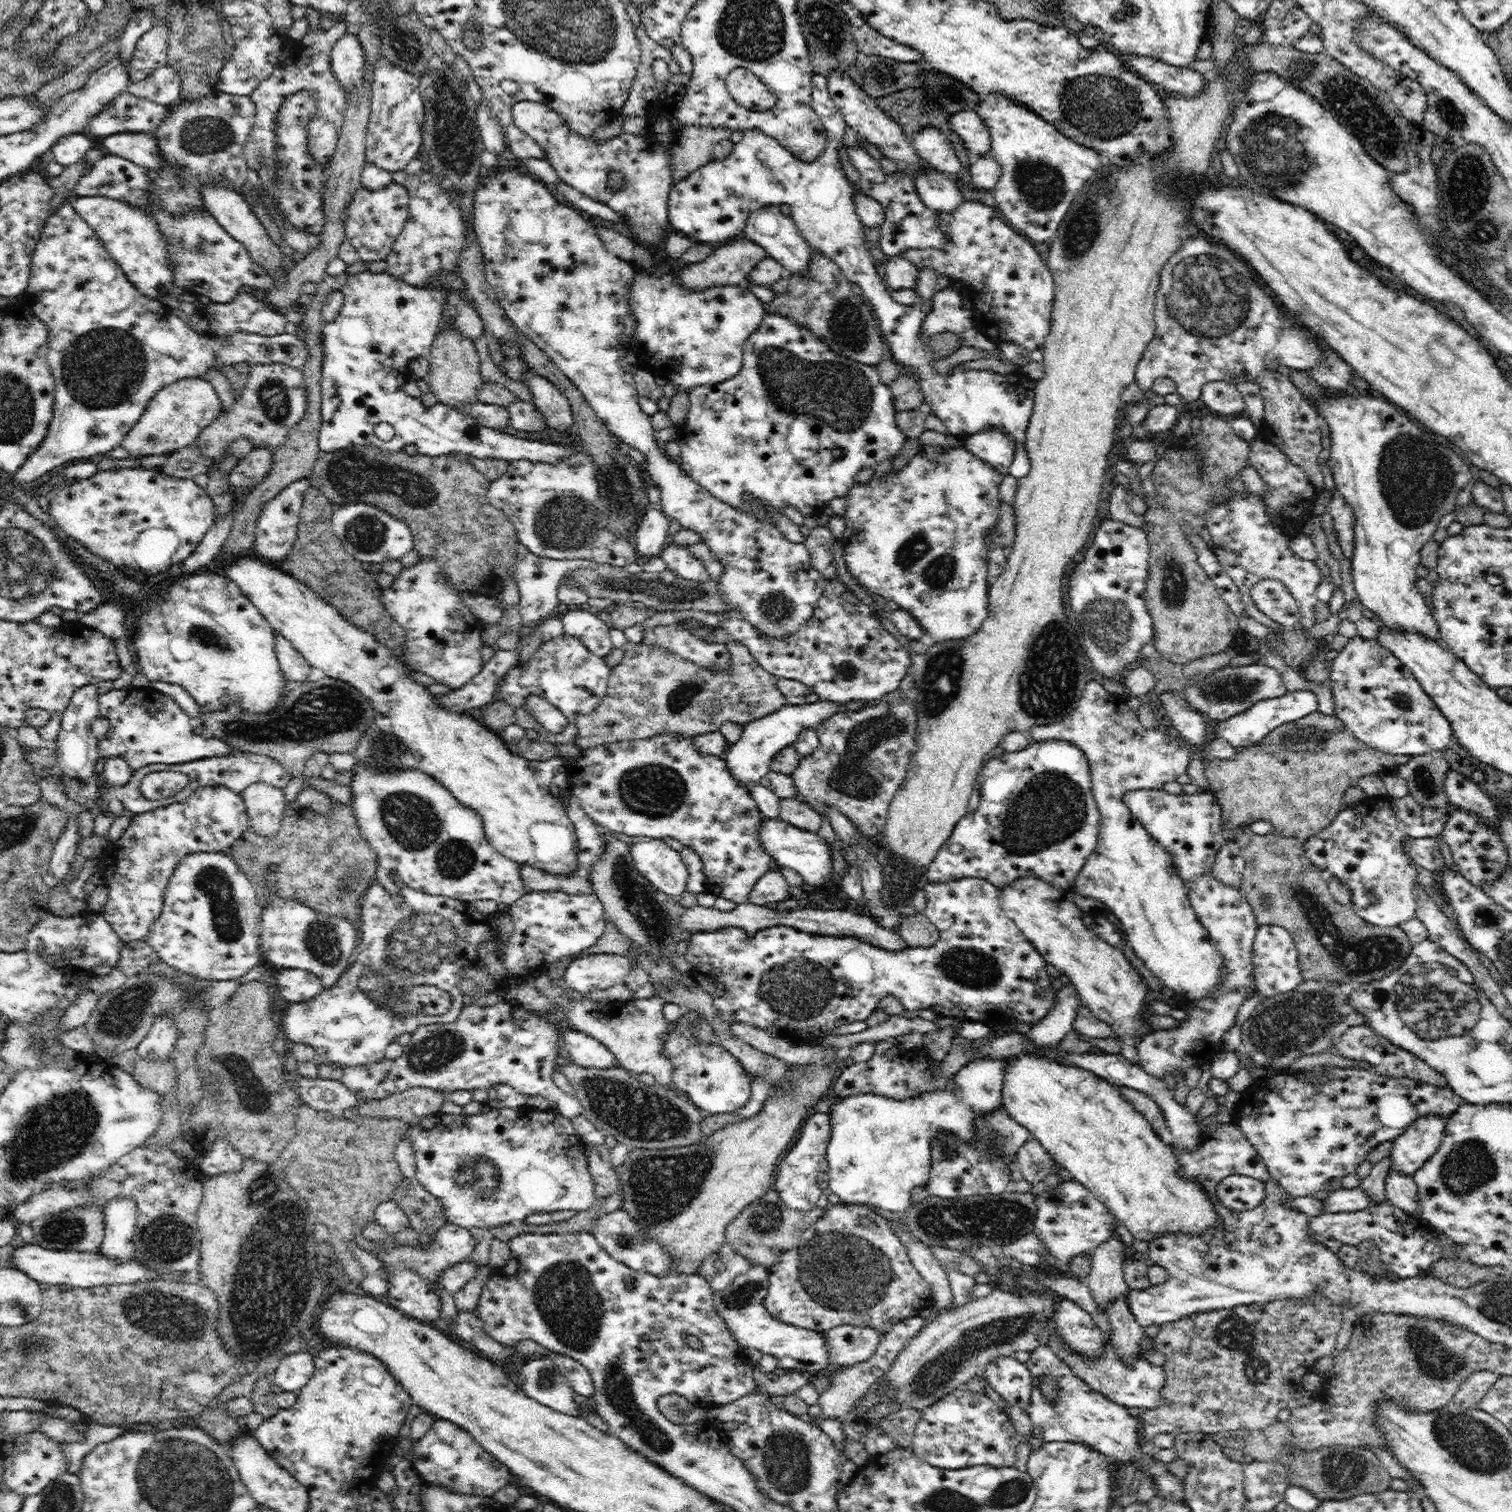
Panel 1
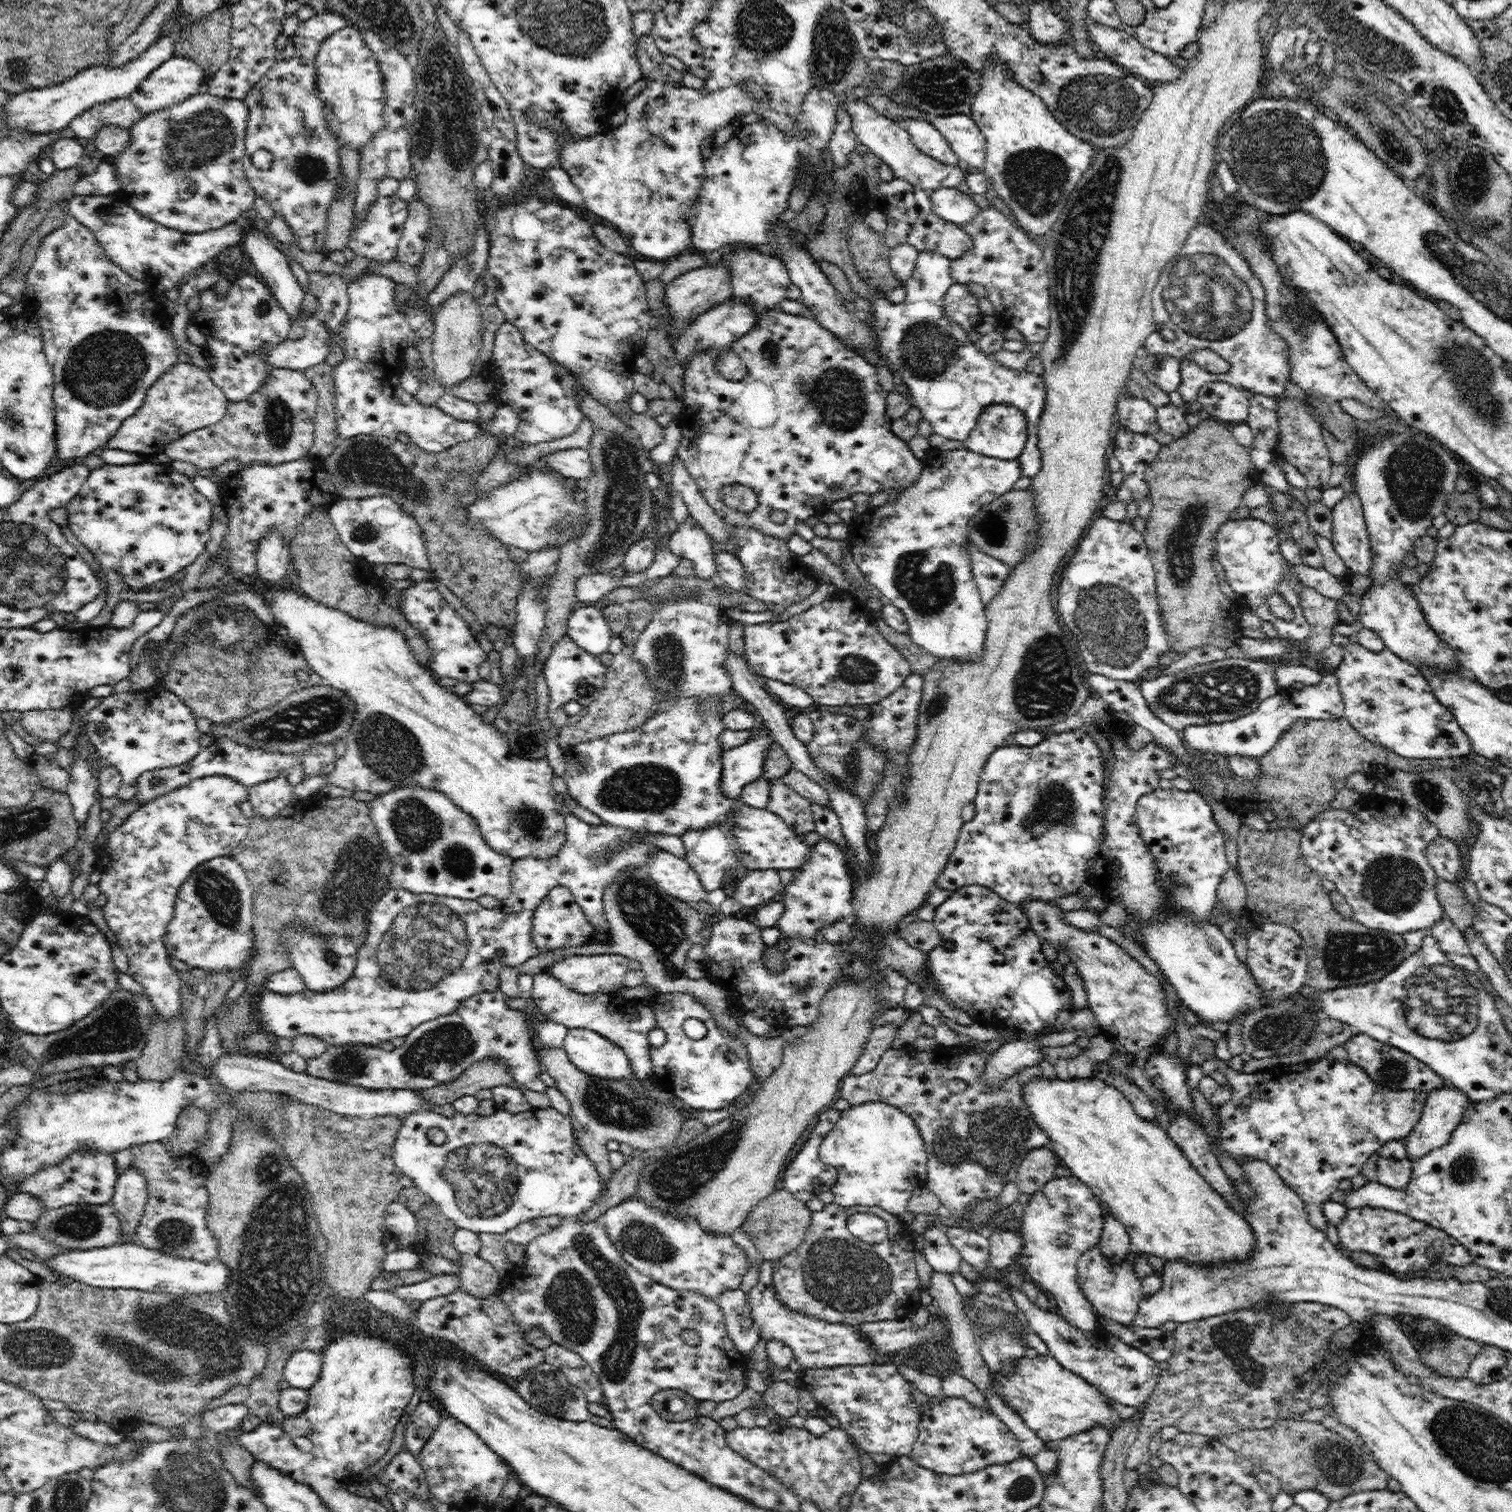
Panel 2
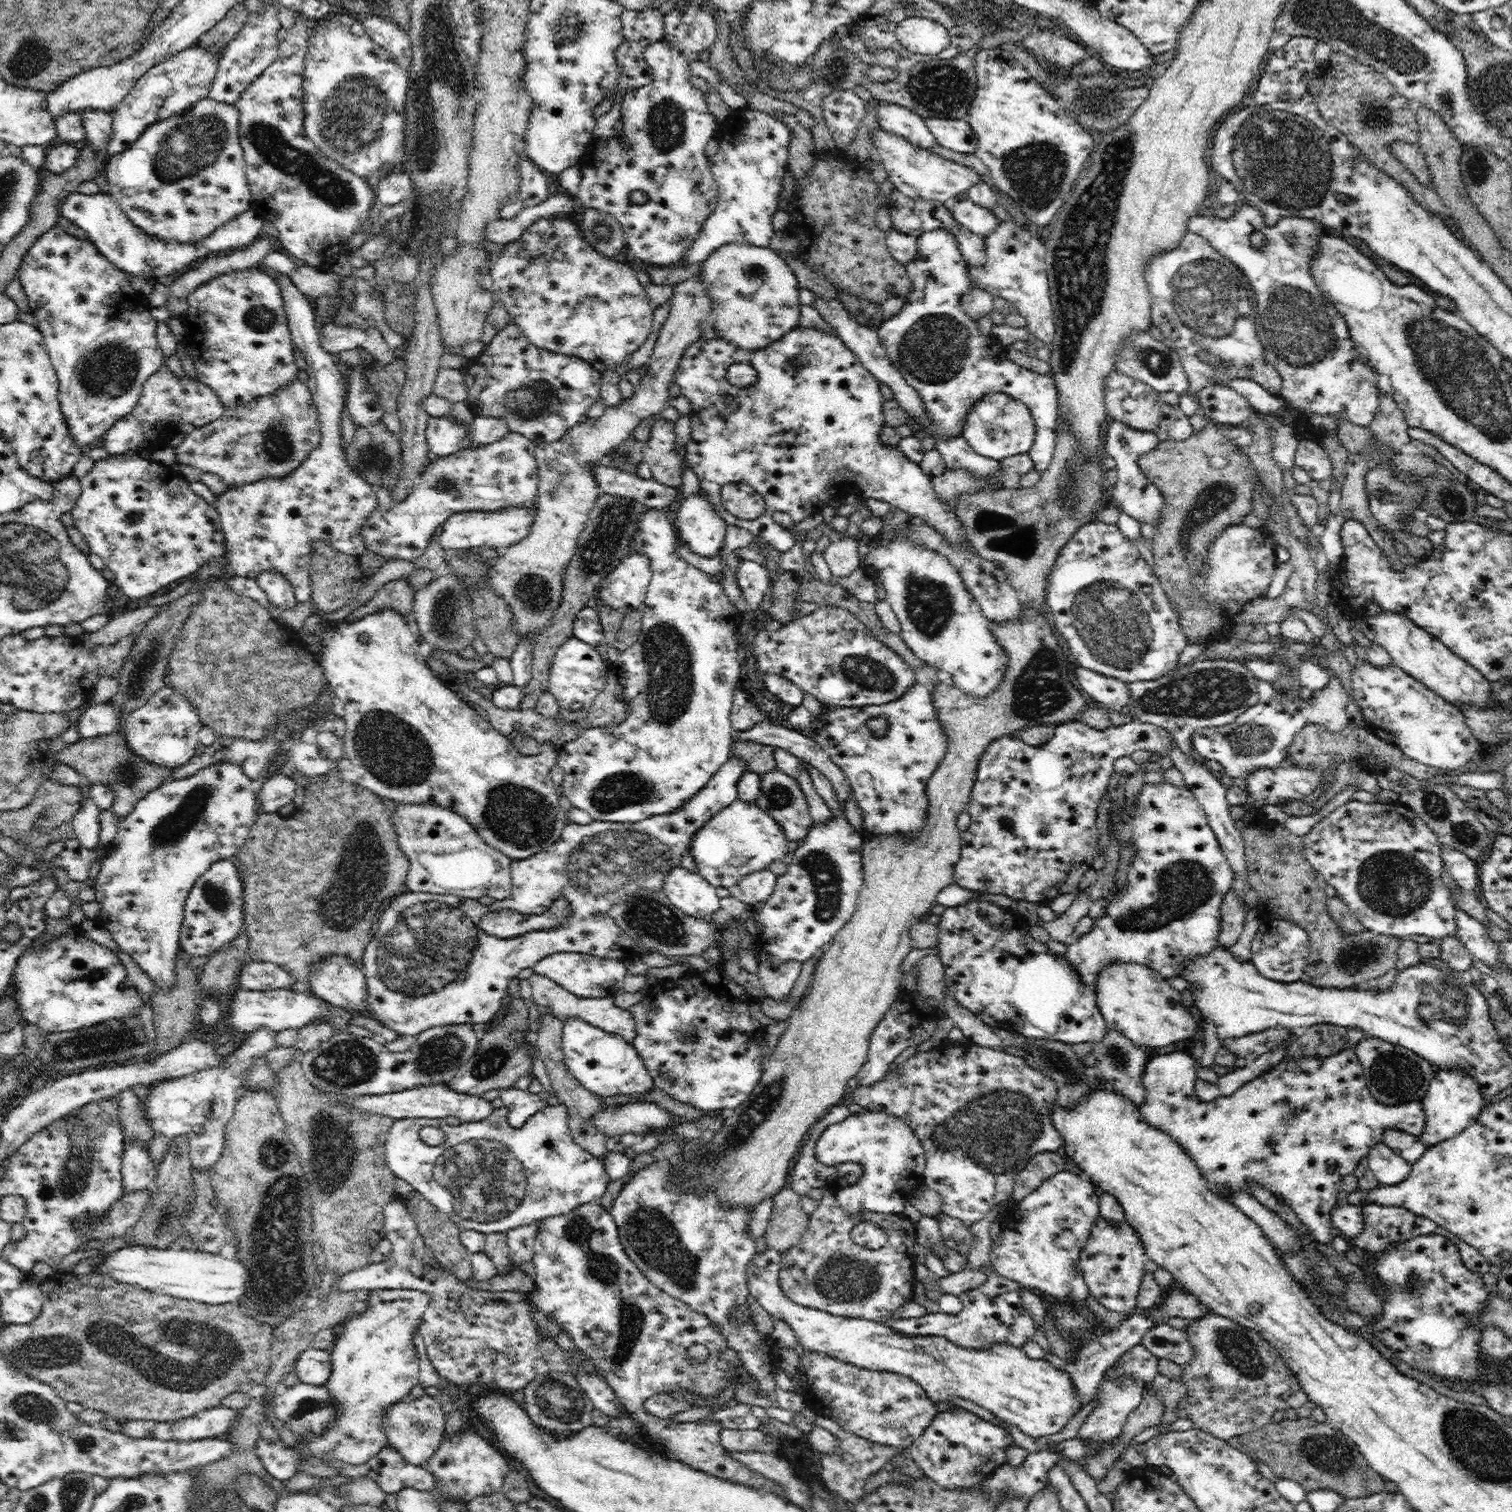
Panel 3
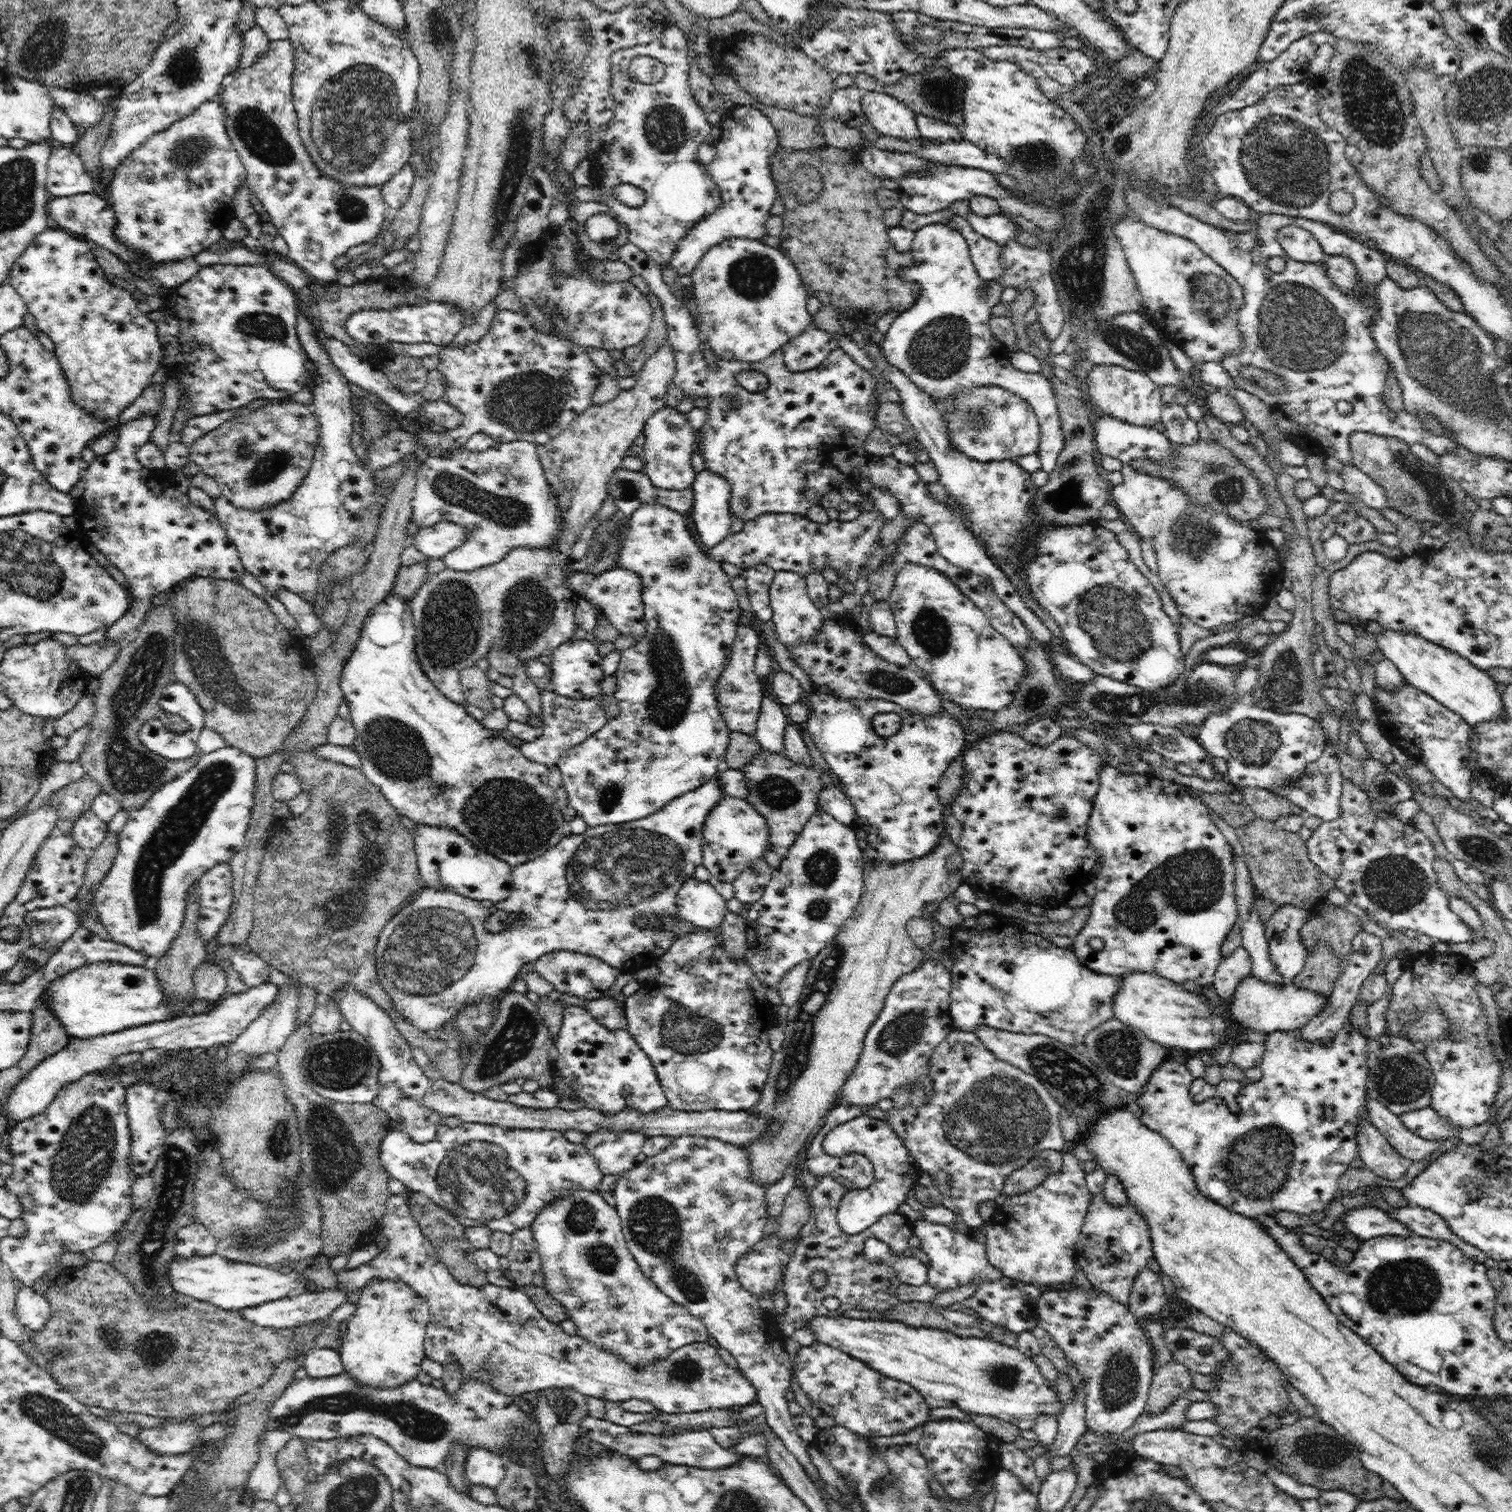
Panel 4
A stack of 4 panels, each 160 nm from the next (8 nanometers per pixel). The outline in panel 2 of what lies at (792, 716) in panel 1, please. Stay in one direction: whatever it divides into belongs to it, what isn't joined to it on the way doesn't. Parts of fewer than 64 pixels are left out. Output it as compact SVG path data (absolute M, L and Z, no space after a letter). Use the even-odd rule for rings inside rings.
M760 722L752 730L750 741L723 752L721 789L726 797L740 798L746 784L764 777L764 760L774 738Z

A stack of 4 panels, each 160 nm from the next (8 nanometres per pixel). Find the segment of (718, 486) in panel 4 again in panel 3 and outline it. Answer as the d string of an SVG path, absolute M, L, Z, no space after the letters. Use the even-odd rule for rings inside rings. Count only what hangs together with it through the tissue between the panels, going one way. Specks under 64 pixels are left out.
M702 490L690 494L681 500L676 509L677 534L680 540L684 540L688 547L698 554L698 556L711 557L718 555L720 548L723 547L726 534L726 521L718 515L712 503L706 499Z

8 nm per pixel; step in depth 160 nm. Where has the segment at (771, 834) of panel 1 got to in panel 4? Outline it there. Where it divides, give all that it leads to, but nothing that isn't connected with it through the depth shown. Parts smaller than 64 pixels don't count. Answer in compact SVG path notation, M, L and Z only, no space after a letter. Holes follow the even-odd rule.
M728 794L722 796L722 800L714 806L714 810L705 819L703 837L705 842L702 847L703 865L710 871L712 879L716 878L721 882L733 883L771 847L766 818L746 800L734 798Z

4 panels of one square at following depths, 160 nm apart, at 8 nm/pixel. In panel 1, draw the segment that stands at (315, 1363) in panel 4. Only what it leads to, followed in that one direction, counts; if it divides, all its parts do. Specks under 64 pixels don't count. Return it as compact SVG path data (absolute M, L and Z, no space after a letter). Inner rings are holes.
M302 1348L295 1354L290 1354L280 1360L273 1368L272 1381L283 1391L298 1392L314 1374L314 1354L307 1348Z

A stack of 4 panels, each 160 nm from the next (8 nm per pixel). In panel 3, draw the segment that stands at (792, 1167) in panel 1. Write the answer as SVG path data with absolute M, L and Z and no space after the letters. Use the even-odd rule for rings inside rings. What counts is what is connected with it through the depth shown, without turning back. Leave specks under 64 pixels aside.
M838 1104L834 1108L830 1109L830 1112L826 1113L826 1116L823 1116L818 1122L815 1122L811 1129L809 1130L806 1140L802 1144L802 1152L800 1154L799 1160L796 1162L794 1169L792 1170L791 1178L792 1184L791 1187L798 1193L800 1196L807 1195L812 1188L822 1188L829 1189L832 1192L840 1190L840 1188L846 1188L846 1186L852 1186L860 1180L862 1176L862 1165L856 1162L845 1162L838 1163L837 1165L825 1165L822 1164L816 1156L815 1144L820 1138L822 1131L825 1128L828 1128L831 1124L836 1124L842 1122L846 1116L850 1116L851 1112L848 1110L848 1105Z

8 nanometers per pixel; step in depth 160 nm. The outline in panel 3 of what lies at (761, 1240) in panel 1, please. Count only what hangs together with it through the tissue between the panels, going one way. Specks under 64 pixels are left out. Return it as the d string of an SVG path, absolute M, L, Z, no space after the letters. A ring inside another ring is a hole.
M792 1187L780 1189L774 1196L773 1214L764 1237L768 1250L778 1250L781 1254L795 1246L808 1229L809 1216L801 1207L801 1196Z

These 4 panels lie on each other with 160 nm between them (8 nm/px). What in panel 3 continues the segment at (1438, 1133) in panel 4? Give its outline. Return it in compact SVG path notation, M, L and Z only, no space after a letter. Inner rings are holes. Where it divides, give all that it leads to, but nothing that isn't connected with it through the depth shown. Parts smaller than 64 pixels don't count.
M1346 1044L1345 1047L1335 1055L1325 1057L1305 1056L1298 1058L1284 1057L1278 1064L1270 1067L1267 1071L1260 1073L1258 1078L1246 1082L1242 1088L1236 1090L1234 1094L1230 1096L1220 1095L1218 1098L1211 1100L1210 1102L1204 1102L1195 1095L1195 1089L1193 1085L1193 1059L1190 1053L1185 1051L1171 1052L1165 1054L1158 1054L1153 1058L1149 1058L1146 1068L1144 1068L1144 1074L1142 1074L1143 1085L1146 1089L1146 1098L1139 1106L1139 1111L1143 1114L1143 1117L1156 1129L1163 1130L1166 1134L1169 1134L1182 1148L1192 1157L1192 1160L1197 1164L1202 1176L1207 1180L1210 1188L1220 1194L1226 1199L1230 1199L1230 1194L1236 1192L1236 1190L1248 1190L1250 1191L1250 1184L1248 1182L1256 1182L1260 1184L1264 1190L1268 1190L1274 1195L1281 1196L1285 1204L1289 1204L1293 1208L1293 1212L1297 1214L1297 1218L1309 1228L1310 1233L1313 1235L1314 1242L1318 1243L1332 1243L1333 1236L1331 1229L1331 1212L1334 1206L1337 1206L1336 1196L1340 1192L1340 1180L1342 1176L1346 1174L1353 1174L1360 1162L1361 1158L1364 1158L1372 1145L1382 1141L1384 1131L1387 1128L1398 1128L1401 1131L1420 1136L1424 1126L1426 1126L1426 1115L1424 1115L1424 1109L1421 1102L1406 1102L1406 1104L1398 1104L1398 1106L1386 1106L1380 1104L1372 1093L1369 1091L1365 1078L1363 1077L1363 1066L1356 1055L1355 1048Z

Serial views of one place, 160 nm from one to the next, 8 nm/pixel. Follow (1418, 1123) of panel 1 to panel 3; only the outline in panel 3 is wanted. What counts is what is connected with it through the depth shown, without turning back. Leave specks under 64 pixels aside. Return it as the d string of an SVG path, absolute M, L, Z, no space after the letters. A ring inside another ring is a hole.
M1444 1068L1437 1070L1421 1103L1426 1115L1426 1126L1419 1137L1426 1146L1438 1144L1462 1132L1472 1120L1480 1116L1480 1110L1486 1105L1480 1093L1480 1085L1472 1076L1466 1075L1462 1069Z

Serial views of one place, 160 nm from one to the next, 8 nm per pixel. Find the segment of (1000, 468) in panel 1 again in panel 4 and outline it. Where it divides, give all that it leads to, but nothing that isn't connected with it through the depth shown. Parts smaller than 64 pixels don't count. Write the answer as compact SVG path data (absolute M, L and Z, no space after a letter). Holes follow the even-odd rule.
M998 385L977 387L958 392L948 398L943 407L936 403L946 421L951 445L980 462L1014 461L1018 456L1037 453L1040 425L1030 404Z

